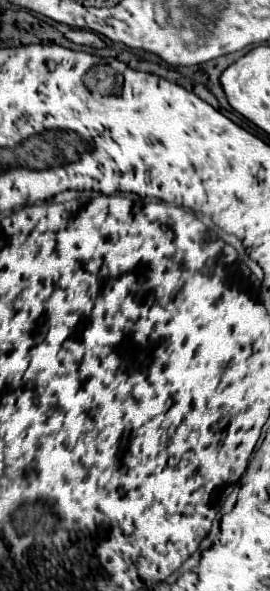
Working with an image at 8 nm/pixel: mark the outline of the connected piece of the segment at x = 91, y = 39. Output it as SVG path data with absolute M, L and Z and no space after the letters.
M70 29L70 31L66 31L64 33L70 41L74 41L74 43L78 43L78 45L88 45L88 47L104 47L104 41L96 35L96 33L92 33L92 31L82 31L82 29Z

